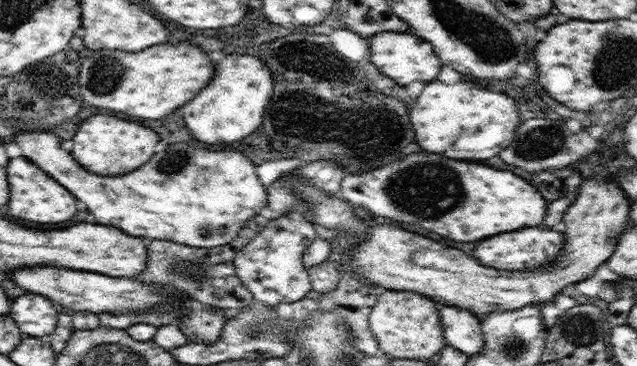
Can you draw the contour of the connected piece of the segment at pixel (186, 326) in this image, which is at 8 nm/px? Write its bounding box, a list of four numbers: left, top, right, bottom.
[180,306,230,343]

